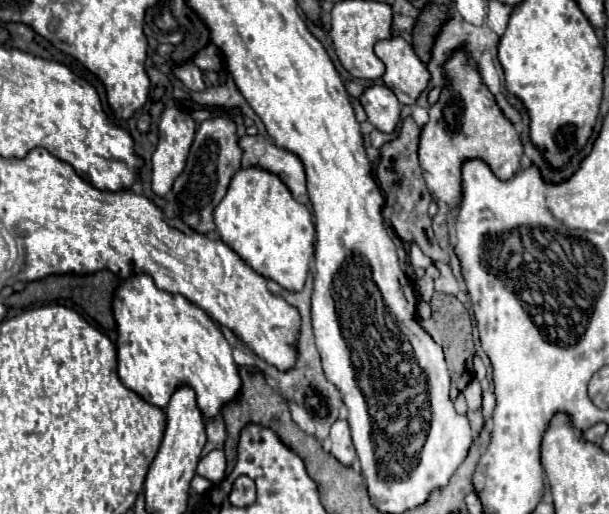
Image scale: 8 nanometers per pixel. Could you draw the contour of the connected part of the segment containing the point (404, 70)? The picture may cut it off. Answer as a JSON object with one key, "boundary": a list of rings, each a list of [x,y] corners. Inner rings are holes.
{"boundary":[[[392,36],[378,40],[374,52],[386,66],[382,82],[396,94],[402,104],[416,102],[418,94],[428,86],[430,72],[414,54],[412,46],[402,36]]]}

